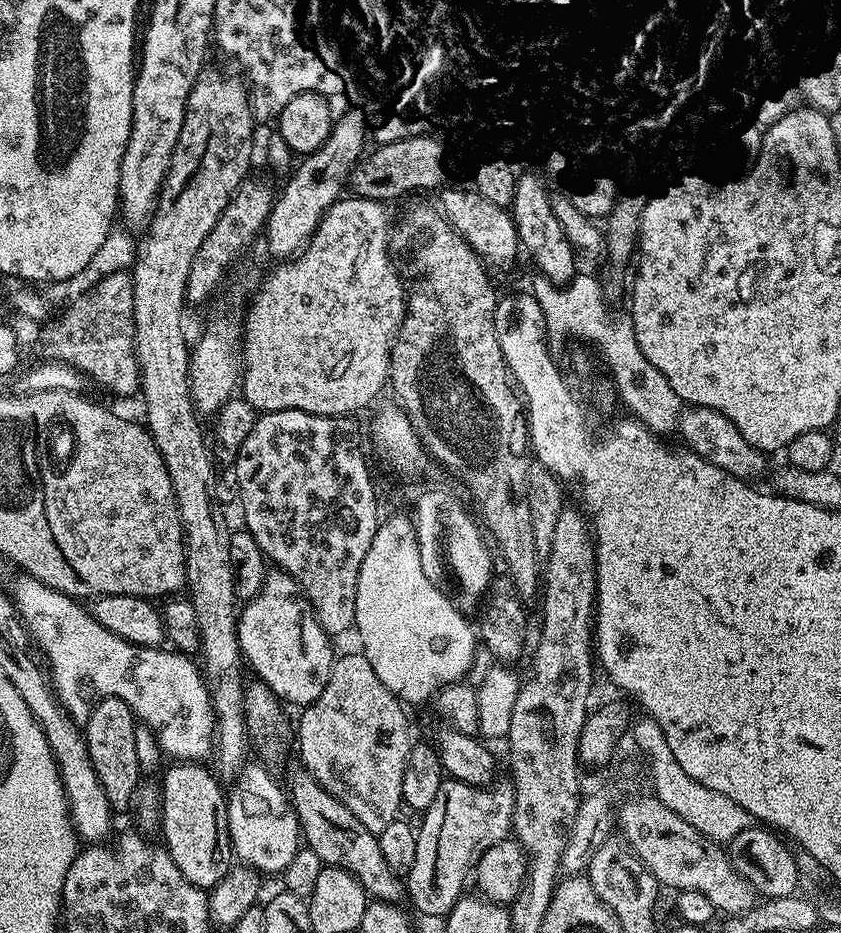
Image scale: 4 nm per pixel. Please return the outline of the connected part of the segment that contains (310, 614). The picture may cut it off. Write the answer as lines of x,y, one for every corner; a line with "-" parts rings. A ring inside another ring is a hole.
269,571
260,593
239,609
236,633
247,667
252,667
260,675
259,683
266,685
285,705
313,704
318,694
326,690
334,659
333,641
322,630
316,611
290,574

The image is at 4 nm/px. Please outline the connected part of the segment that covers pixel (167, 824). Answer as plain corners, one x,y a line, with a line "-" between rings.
176,762
164,776
160,789
160,828
164,832
163,847
168,849
174,866
194,886
210,890
228,873
234,863
234,832
228,829
228,800
224,797
221,781
200,762

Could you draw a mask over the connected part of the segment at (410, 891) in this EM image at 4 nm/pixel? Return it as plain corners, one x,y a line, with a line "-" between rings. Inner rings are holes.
445,779
438,798
423,812
421,820
424,821
418,824
416,833
418,854
414,866
406,873
406,896
412,899
419,915
447,917
465,895
464,883
469,882
482,856
495,844
509,839
516,789
508,782
499,784
475,788

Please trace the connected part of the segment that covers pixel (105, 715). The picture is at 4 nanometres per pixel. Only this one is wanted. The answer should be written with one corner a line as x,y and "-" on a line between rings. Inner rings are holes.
111,696
96,703
82,728
86,746
90,750
90,760
94,762
94,770
98,774
98,782
102,782
102,790
113,809
116,810
133,807
136,789
142,783
142,773
139,770
135,745
137,723
130,706
126,706
126,702
122,702
122,698

